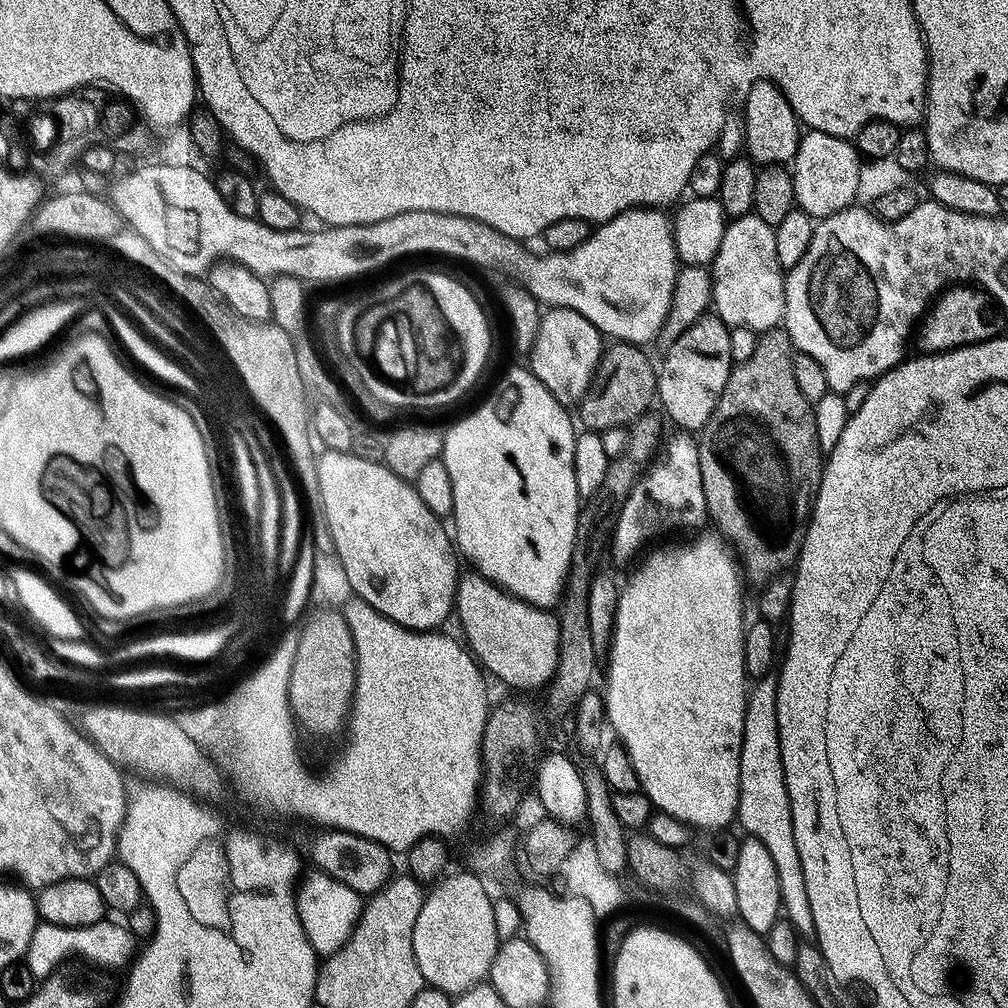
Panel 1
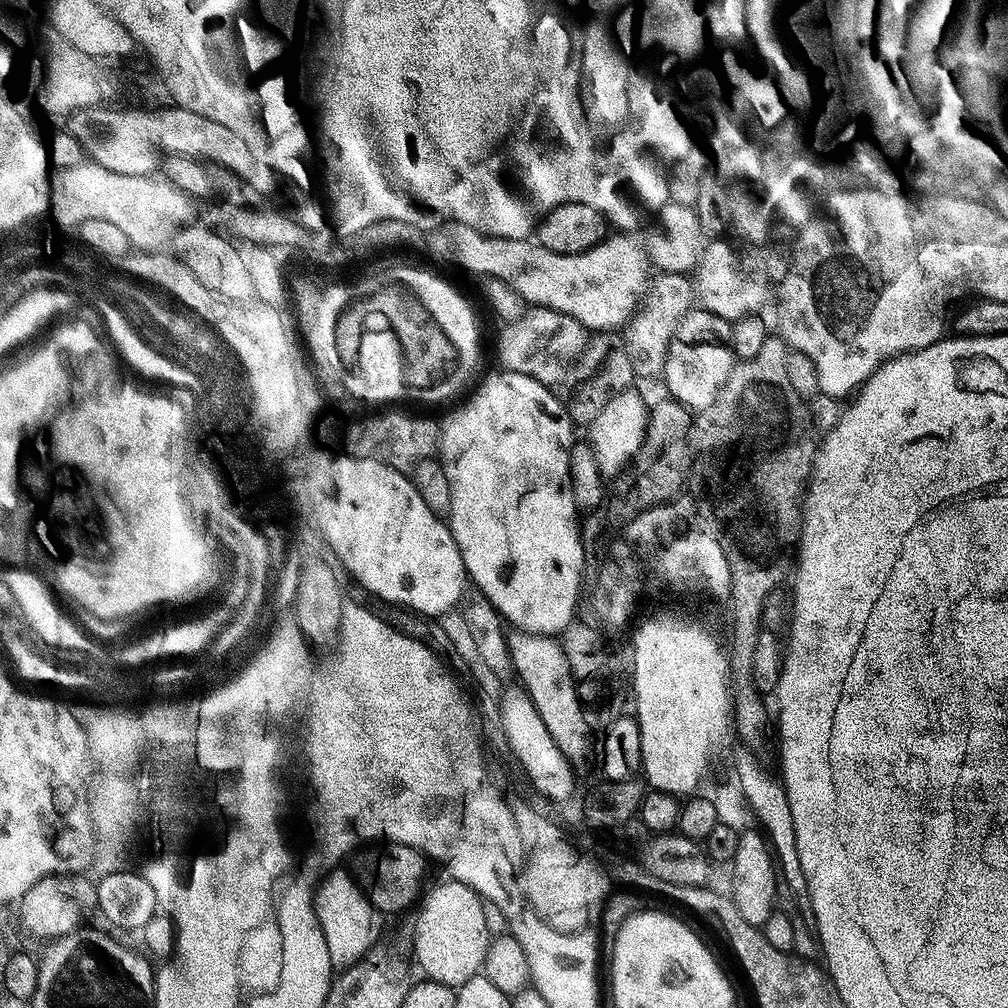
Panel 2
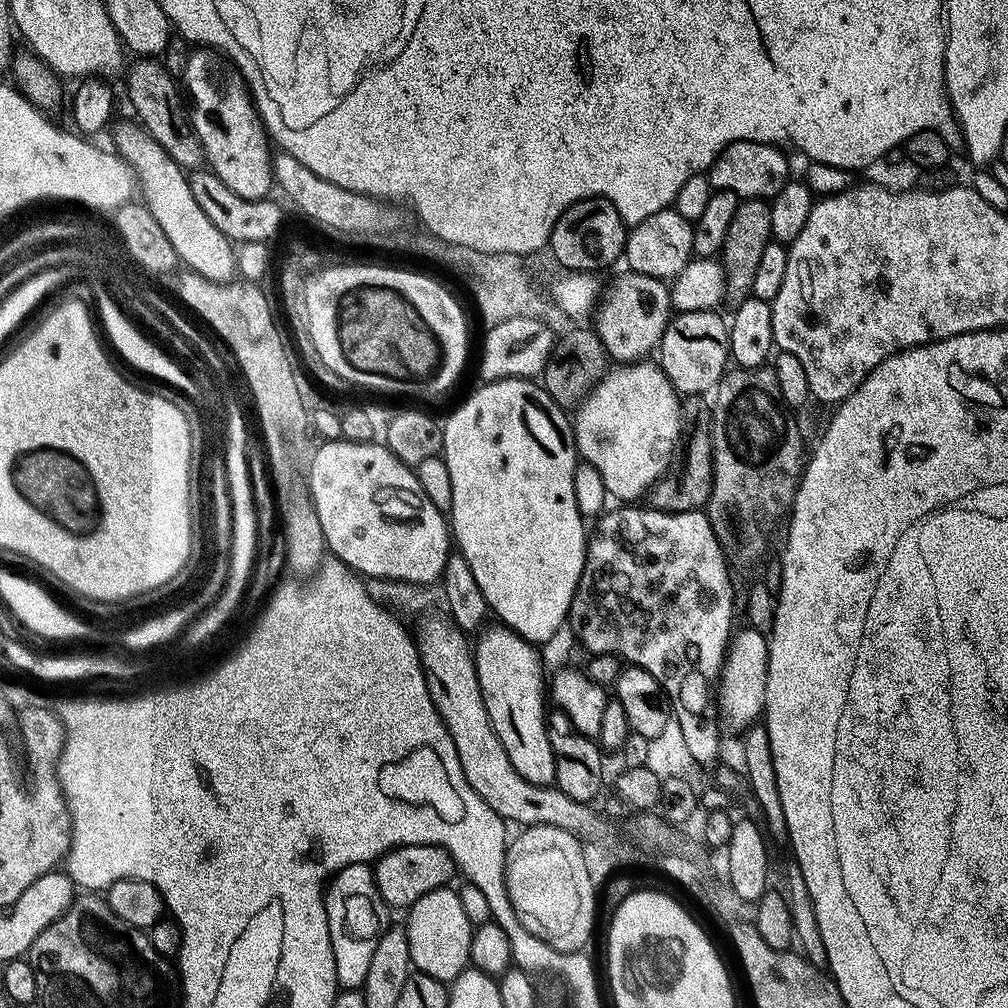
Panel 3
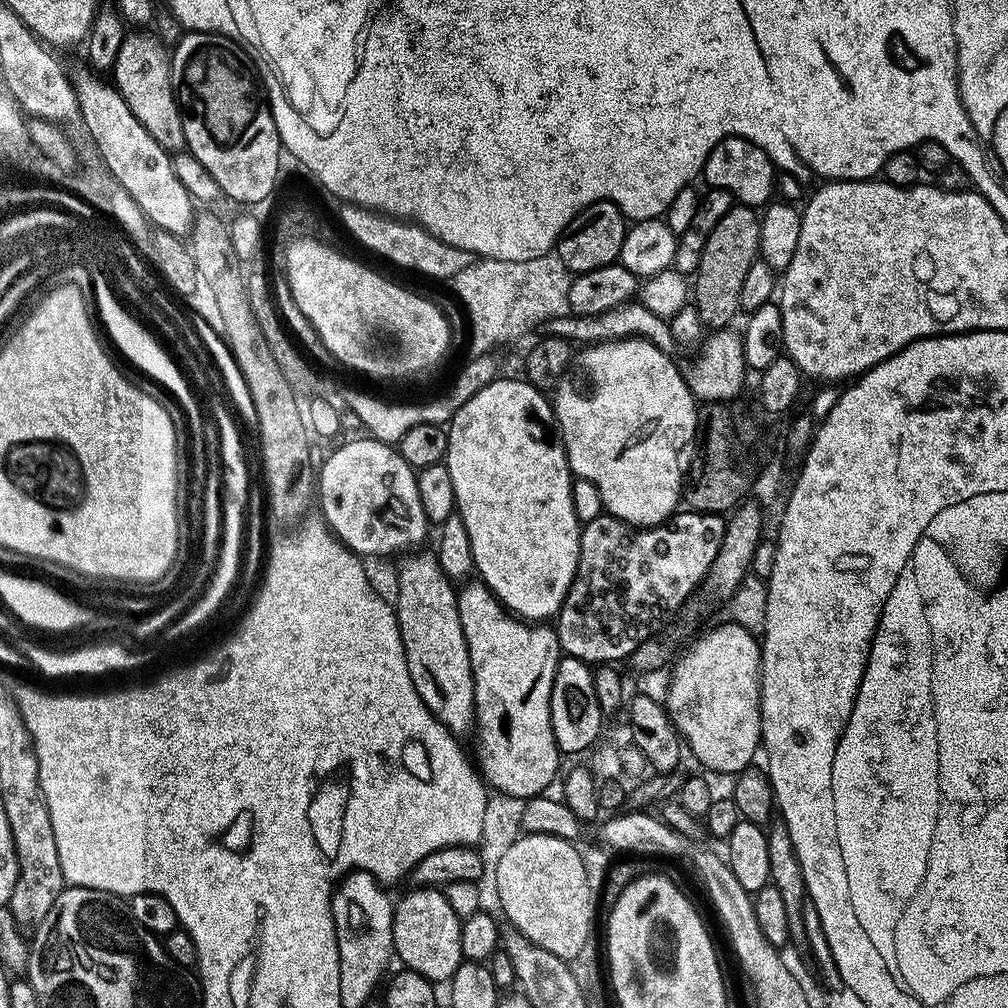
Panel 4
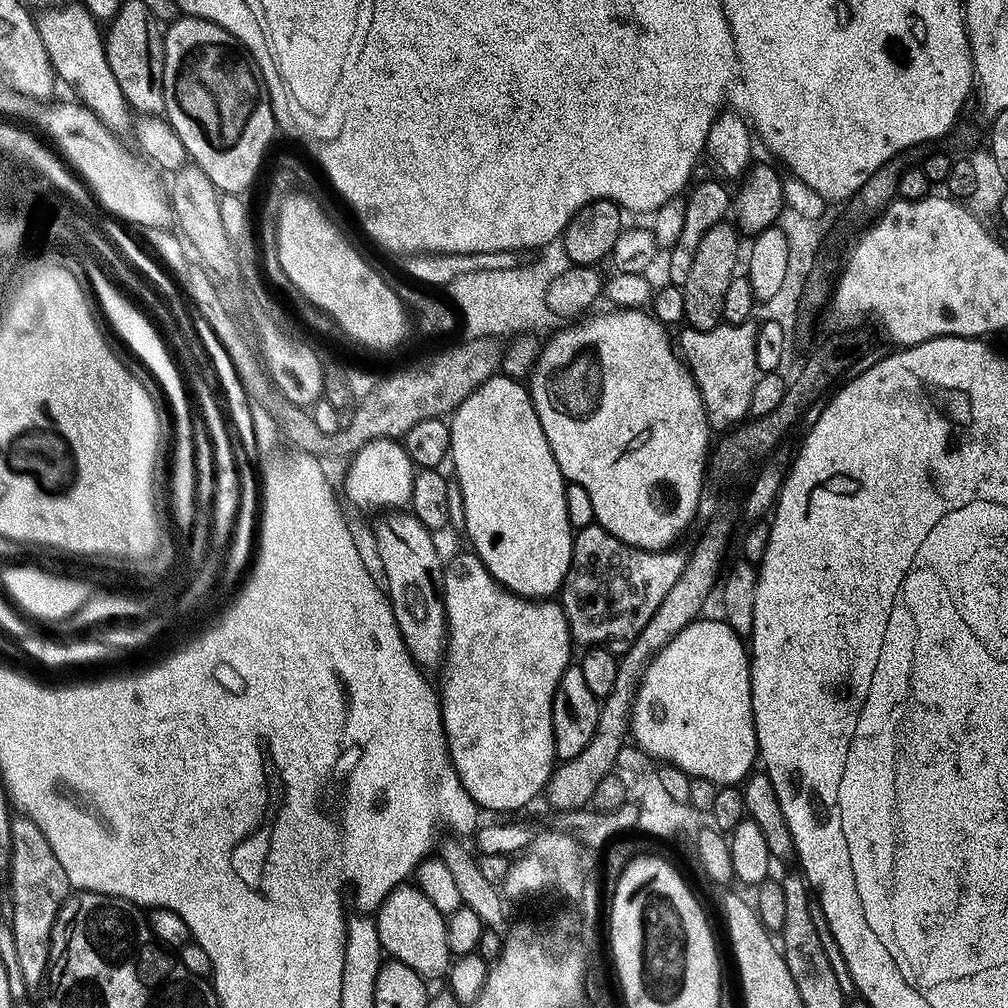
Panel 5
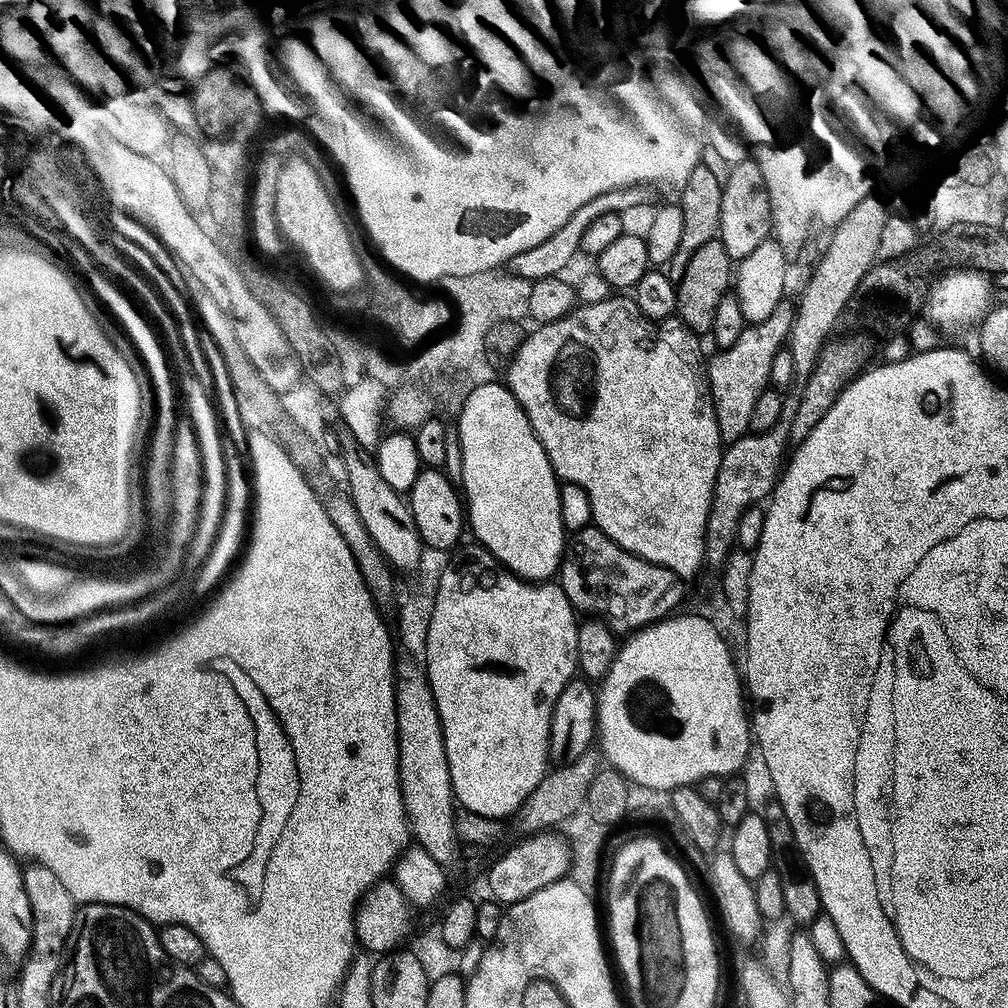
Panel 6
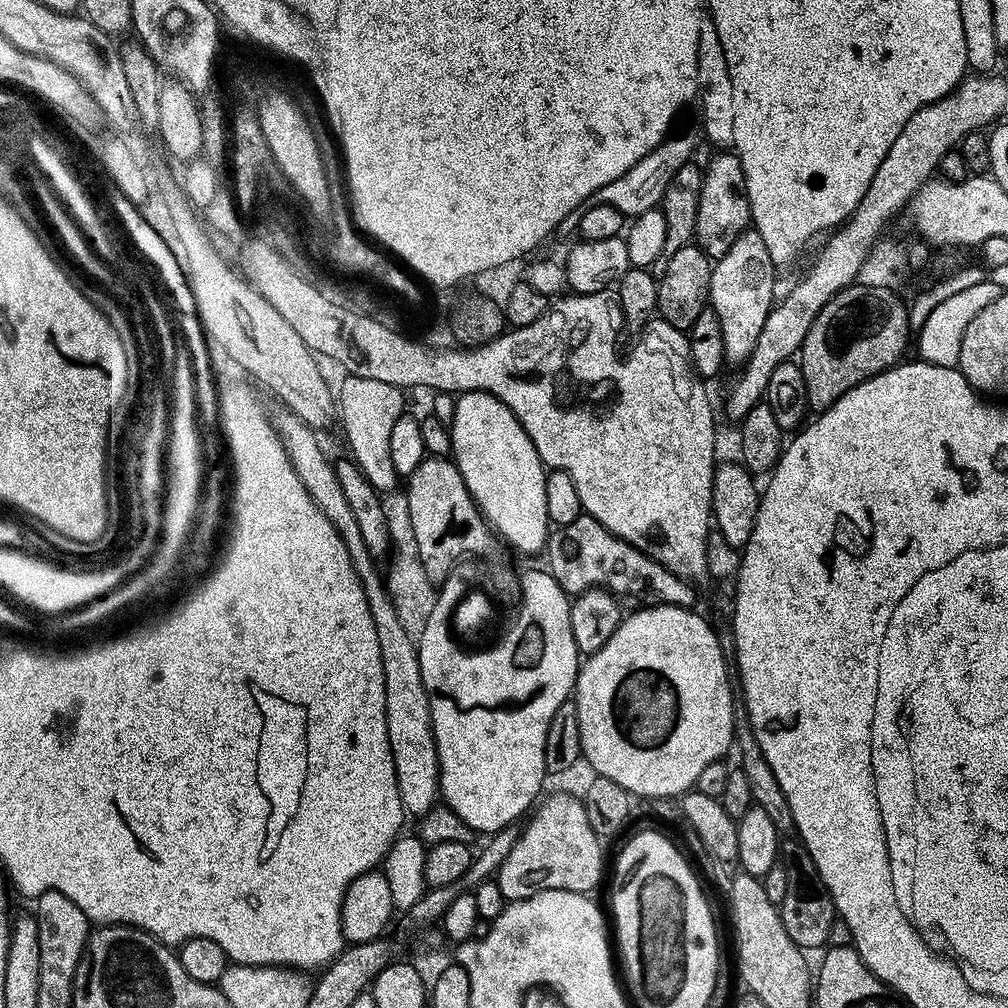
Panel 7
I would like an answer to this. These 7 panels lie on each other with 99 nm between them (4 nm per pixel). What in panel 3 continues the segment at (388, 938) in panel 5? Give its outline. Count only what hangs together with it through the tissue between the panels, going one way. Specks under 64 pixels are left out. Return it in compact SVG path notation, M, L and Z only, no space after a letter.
M455 887L439 888L414 902L407 909L406 931L411 963L427 976L451 982L458 973L469 967L470 946L474 925L463 910L460 893Z

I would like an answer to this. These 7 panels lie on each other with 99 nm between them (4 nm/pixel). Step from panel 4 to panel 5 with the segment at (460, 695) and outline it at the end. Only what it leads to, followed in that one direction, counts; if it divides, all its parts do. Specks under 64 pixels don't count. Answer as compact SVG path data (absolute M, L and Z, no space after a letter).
M388 510L383 513L384 516L376 524L376 556L380 559L380 566L384 570L383 583L386 585L386 595L392 601L392 609L394 610L394 618L398 622L398 630L402 630L402 638L408 647L408 653L412 655L412 660L421 669L429 670L428 668L439 669L444 659L444 653L448 646L448 619L444 613L444 565L445 561L440 560L440 552L436 549L436 540L434 537L433 529L427 528L417 516L413 516L411 511L408 510Z

